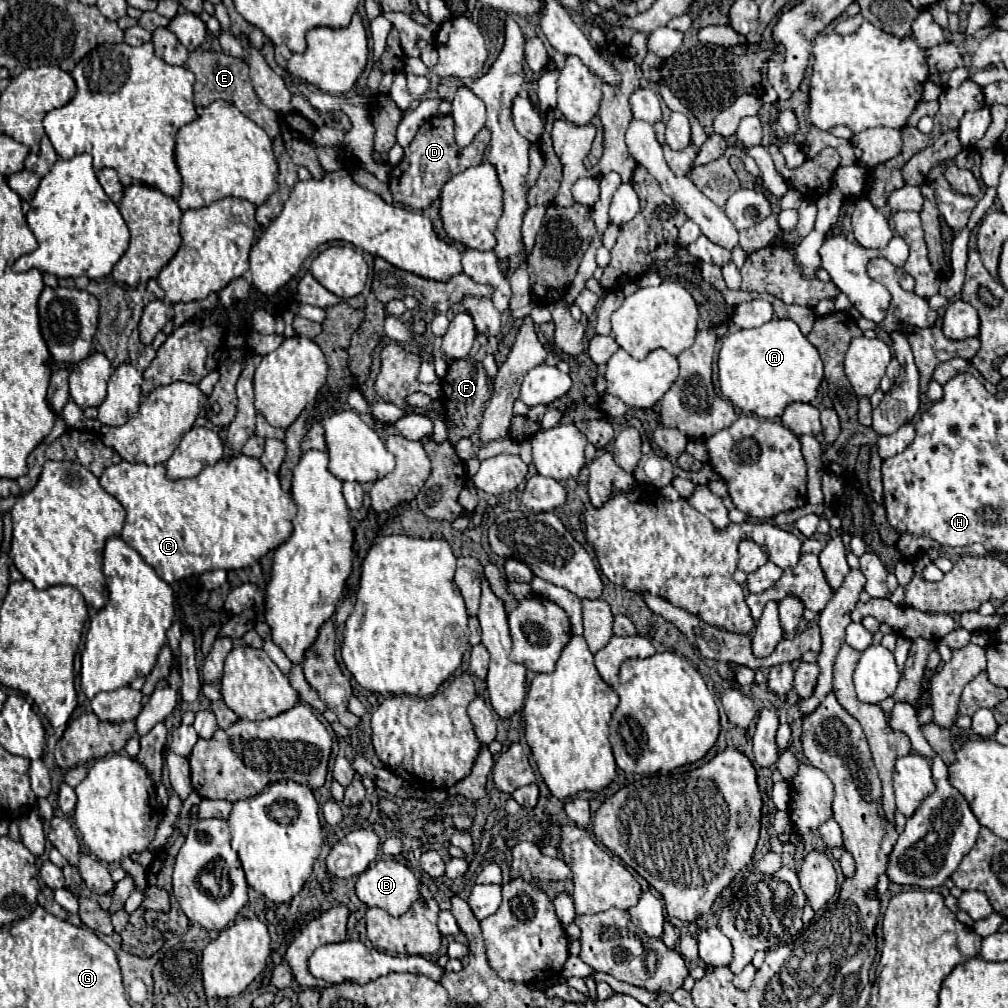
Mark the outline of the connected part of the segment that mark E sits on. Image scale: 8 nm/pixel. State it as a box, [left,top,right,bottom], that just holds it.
[185,49,279,137]

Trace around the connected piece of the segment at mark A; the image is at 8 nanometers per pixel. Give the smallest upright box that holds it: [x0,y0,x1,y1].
[719,317,823,419]

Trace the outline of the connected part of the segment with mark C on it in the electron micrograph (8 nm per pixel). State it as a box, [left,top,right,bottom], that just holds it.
[99,455,297,585]

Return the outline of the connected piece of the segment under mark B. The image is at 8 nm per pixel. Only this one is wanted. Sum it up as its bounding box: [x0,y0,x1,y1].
[355,859,421,917]

